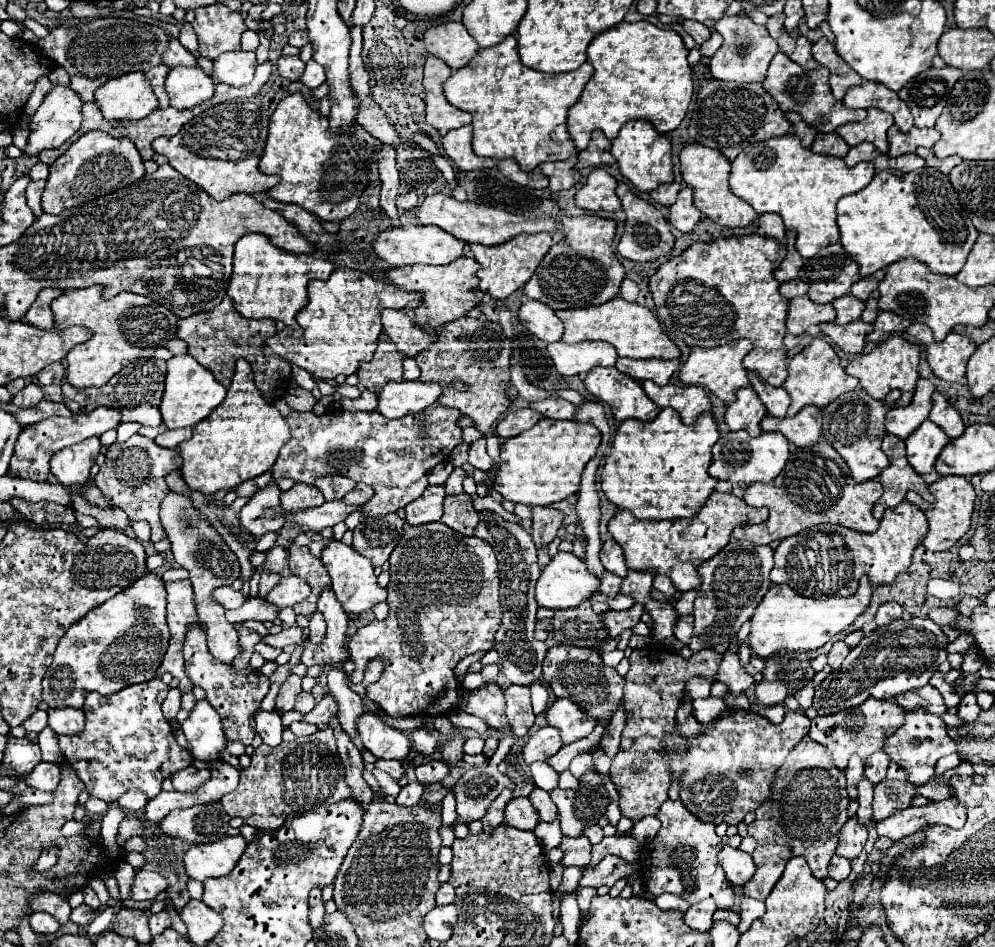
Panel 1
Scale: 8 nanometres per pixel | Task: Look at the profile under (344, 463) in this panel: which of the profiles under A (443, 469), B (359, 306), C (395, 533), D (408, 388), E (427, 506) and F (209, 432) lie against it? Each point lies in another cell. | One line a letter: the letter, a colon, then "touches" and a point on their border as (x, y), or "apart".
A: touches (432, 469)
B: apart
C: touches (380, 515)
D: touches (405, 414)
E: touches (418, 497)
F: touches (285, 444)

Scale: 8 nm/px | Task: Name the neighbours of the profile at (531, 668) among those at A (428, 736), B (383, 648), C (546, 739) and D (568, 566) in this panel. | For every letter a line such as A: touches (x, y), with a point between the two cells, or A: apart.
A: apart
B: touches (497, 571)
C: apart
D: touches (535, 589)

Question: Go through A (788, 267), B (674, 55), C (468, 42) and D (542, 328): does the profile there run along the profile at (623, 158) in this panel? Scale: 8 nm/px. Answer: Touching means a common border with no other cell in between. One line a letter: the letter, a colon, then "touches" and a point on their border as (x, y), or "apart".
A: apart
B: touches (644, 120)
C: apart
D: apart

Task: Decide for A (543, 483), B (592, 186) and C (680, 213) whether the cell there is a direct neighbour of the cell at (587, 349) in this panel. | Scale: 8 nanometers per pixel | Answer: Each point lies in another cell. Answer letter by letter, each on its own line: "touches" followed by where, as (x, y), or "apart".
A: apart
B: apart
C: apart

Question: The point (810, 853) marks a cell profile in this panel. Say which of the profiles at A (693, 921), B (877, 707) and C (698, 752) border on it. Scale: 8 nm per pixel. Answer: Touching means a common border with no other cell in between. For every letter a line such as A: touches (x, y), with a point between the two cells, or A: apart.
A: apart
B: touches (829, 753)
C: touches (776, 773)

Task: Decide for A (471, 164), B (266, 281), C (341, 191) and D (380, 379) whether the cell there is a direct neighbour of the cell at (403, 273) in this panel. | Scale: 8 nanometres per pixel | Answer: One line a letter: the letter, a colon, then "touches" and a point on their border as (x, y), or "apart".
A: apart
B: apart
C: apart
D: apart

